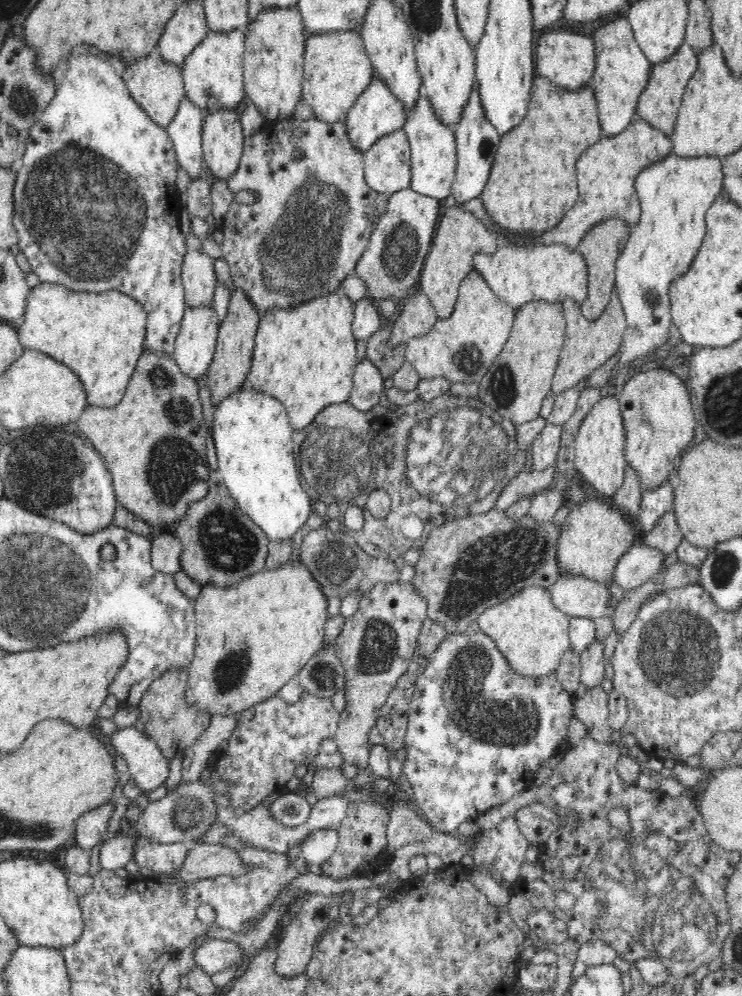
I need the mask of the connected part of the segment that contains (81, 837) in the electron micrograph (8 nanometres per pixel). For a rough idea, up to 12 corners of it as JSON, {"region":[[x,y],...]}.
{"region":[[107,801],[74,825],[76,846],[90,852],[102,842],[113,811]]}

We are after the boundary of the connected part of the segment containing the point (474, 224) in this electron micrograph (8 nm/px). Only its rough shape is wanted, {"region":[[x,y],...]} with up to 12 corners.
{"region":[[444,209],[418,287],[454,312],[474,255],[501,241],[468,209]]}

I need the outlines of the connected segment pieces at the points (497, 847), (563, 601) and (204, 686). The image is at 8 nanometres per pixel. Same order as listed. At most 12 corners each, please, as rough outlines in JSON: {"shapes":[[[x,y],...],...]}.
{"shapes":[[[515,816],[482,834],[472,852],[514,883],[529,841]],[[559,574],[550,590],[557,610],[569,618],[602,617],[607,583],[580,574]],[[303,562],[193,601],[187,696],[210,718],[279,695],[325,637]]]}

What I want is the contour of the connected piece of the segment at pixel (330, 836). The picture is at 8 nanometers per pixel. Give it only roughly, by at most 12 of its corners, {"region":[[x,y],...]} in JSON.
{"region":[[315,831],[301,844],[301,862],[322,864],[336,850],[339,832]]}

